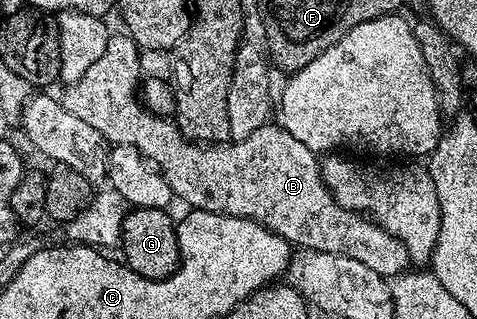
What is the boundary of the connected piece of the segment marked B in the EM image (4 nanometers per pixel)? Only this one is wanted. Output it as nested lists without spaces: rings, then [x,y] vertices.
[[[113,35],[106,46],[106,54],[102,54],[102,58],[98,58],[98,62],[94,62],[94,66],[90,66],[90,70],[86,70],[82,78],[78,78],[78,82],[63,89],[64,108],[70,110],[74,118],[82,118],[82,122],[94,126],[94,130],[98,130],[98,134],[102,134],[109,145],[125,144],[137,148],[163,172],[173,197],[185,199],[193,210],[253,220],[266,225],[271,232],[297,249],[326,251],[345,255],[346,258],[356,258],[385,278],[395,278],[409,267],[408,251],[406,246],[402,246],[400,239],[391,236],[375,220],[342,207],[324,185],[317,153],[302,146],[302,142],[298,142],[298,138],[280,127],[279,123],[266,123],[244,140],[199,144],[185,136],[171,119],[149,112],[142,106],[138,95],[142,84],[140,56],[142,57],[141,49],[137,48],[131,36]]]

